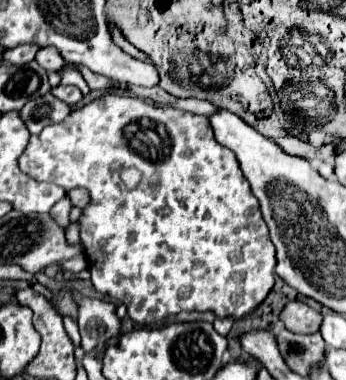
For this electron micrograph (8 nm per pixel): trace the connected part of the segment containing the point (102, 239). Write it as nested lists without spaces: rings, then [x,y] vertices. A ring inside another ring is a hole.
[[[110,91],[110,93],[104,93],[102,97],[94,99],[92,103],[74,109],[74,113],[68,117],[68,121],[48,125],[42,129],[40,135],[30,137],[30,143],[24,149],[24,153],[20,155],[18,165],[20,165],[22,173],[26,173],[28,177],[32,177],[36,181],[50,181],[50,183],[64,187],[66,191],[76,189],[76,187],[84,187],[90,191],[92,201],[88,207],[84,207],[84,213],[80,217],[80,223],[82,223],[80,241],[86,249],[92,283],[98,293],[122,301],[128,307],[128,315],[136,323],[152,325],[152,323],[158,323],[158,321],[162,321],[170,315],[176,315],[180,311],[206,311],[206,309],[214,311],[216,317],[232,315],[234,319],[240,319],[246,313],[250,313],[256,305],[260,305],[266,299],[266,295],[270,293],[270,289],[274,287],[274,265],[276,265],[274,245],[268,235],[268,225],[262,219],[260,205],[258,205],[256,197],[252,195],[250,185],[244,179],[234,153],[228,147],[222,147],[214,139],[212,125],[210,125],[208,117],[204,117],[204,115],[194,115],[194,113],[180,111],[180,109],[166,107],[166,105],[154,105],[140,97],[130,97],[124,93]]]

